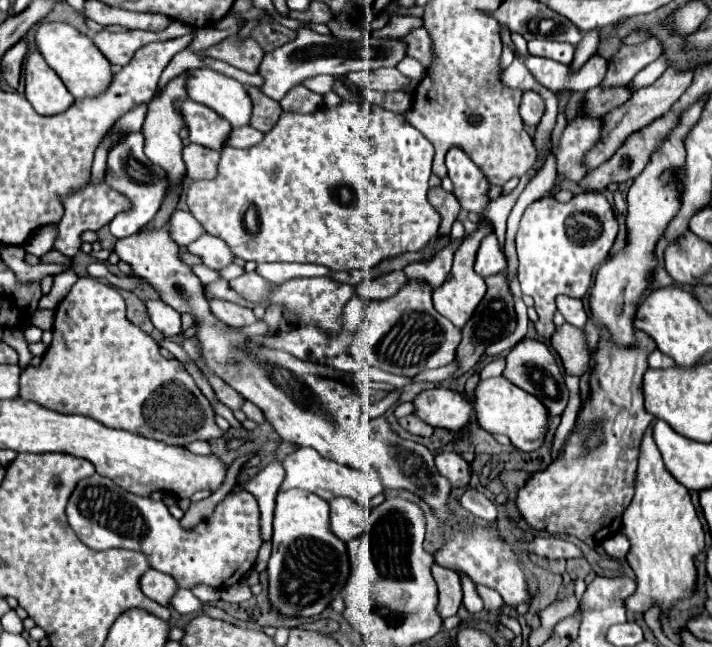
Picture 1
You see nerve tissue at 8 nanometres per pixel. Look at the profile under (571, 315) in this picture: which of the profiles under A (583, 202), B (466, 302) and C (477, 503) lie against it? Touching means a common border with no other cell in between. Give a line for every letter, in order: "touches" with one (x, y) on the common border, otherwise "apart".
A: touches (565, 294)
B: apart
C: apart

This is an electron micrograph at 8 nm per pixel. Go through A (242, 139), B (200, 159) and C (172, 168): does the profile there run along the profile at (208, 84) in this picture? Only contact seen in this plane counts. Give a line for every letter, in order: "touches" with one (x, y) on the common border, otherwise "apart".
A: touches (240, 126)
B: apart
C: touches (185, 86)

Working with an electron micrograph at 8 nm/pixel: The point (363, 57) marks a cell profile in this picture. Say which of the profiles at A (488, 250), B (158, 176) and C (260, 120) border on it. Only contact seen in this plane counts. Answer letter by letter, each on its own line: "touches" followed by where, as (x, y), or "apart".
A: apart
B: apart
C: touches (268, 96)

